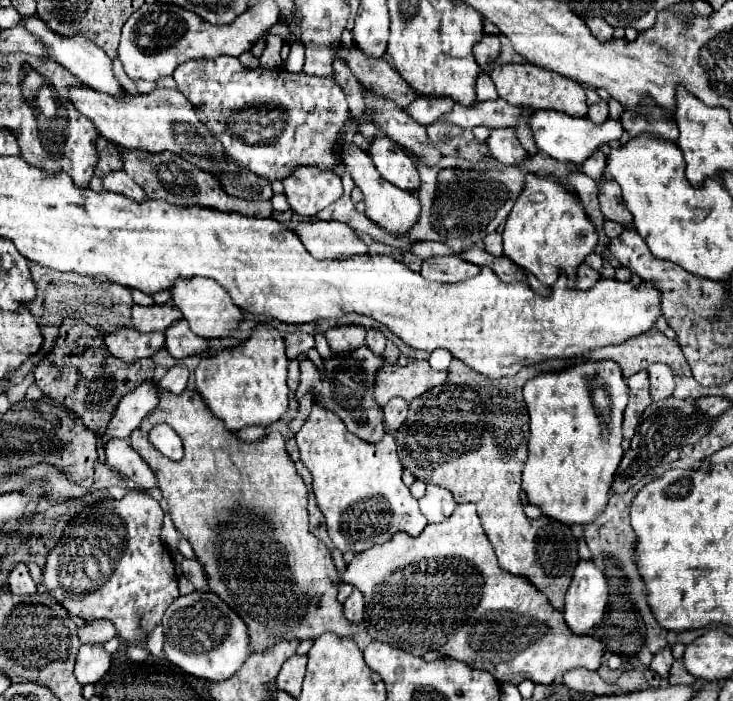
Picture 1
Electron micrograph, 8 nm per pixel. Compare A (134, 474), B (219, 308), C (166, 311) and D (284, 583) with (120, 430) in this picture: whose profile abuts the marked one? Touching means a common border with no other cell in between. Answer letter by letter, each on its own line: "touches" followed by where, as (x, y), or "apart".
A: touches (117, 437)
B: apart
C: apart
D: touches (157, 401)

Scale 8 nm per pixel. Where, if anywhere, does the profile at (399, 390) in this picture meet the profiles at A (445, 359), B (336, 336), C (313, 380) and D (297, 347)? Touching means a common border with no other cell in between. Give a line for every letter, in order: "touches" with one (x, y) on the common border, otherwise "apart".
A: touches (435, 368)
B: apart
C: touches (375, 386)
D: apart

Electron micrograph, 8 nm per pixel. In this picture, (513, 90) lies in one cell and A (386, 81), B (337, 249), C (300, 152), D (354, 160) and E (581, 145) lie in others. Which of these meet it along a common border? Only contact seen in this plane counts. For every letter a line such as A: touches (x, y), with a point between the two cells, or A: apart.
A: apart
B: apart
C: apart
D: apart
E: touches (560, 111)

